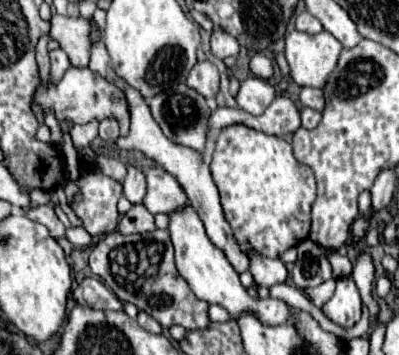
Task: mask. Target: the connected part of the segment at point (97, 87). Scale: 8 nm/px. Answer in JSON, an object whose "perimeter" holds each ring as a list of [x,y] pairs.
{"perimeter":[[[88,66],[86,68],[68,68],[58,84],[48,84],[48,88],[40,86],[34,94],[34,102],[38,102],[44,112],[52,108],[56,112],[58,120],[70,120],[74,124],[88,124],[92,120],[106,120],[112,118],[120,126],[120,136],[128,136],[130,130],[130,110],[128,110],[128,100],[122,88],[118,88],[114,82],[106,80],[104,76],[92,72]]]}

